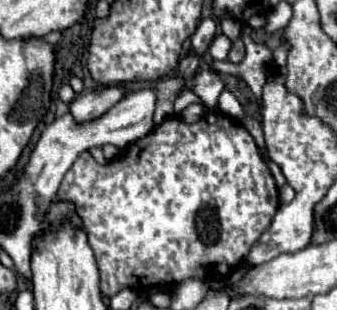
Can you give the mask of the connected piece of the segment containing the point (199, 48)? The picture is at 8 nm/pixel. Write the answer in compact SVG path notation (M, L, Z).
M204 18L204 20L198 24L198 28L196 28L196 32L192 34L192 38L190 38L190 48L192 48L196 54L204 54L206 48L210 46L214 34L216 34L216 28L218 28L218 24L216 24L214 18Z

